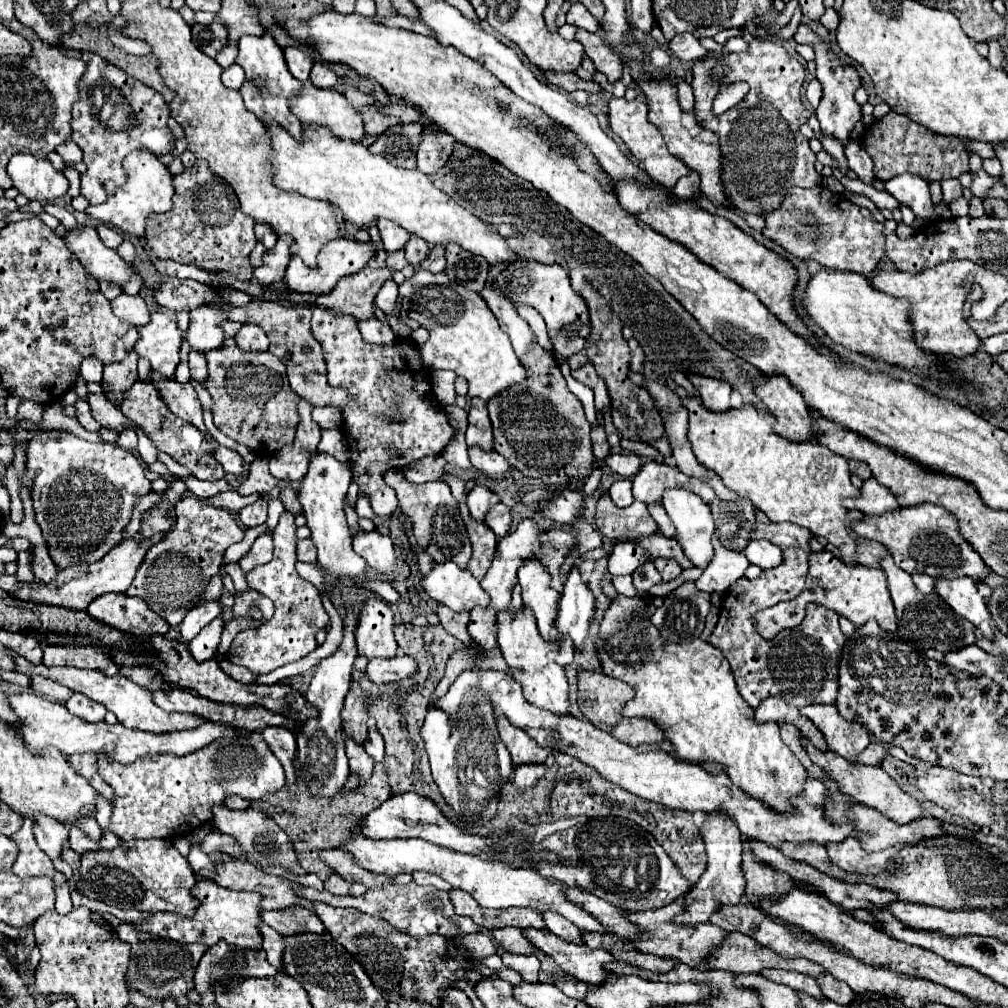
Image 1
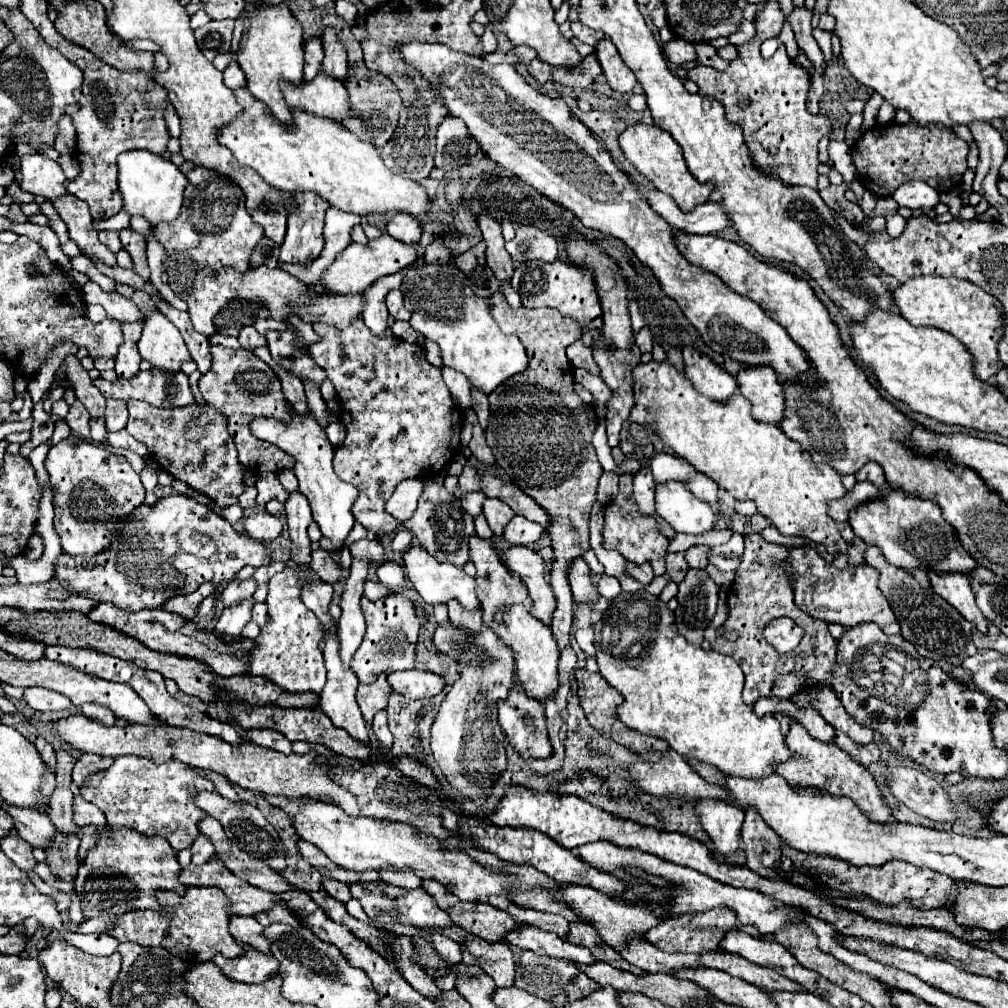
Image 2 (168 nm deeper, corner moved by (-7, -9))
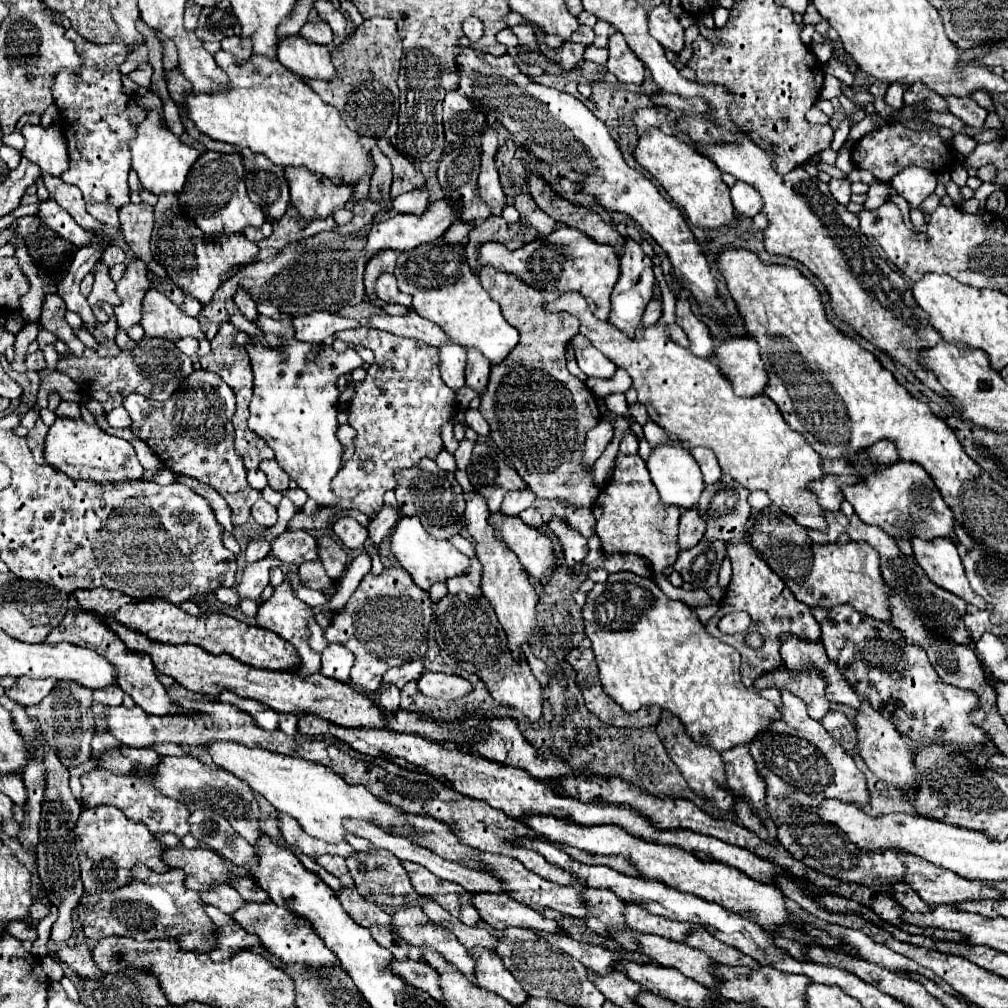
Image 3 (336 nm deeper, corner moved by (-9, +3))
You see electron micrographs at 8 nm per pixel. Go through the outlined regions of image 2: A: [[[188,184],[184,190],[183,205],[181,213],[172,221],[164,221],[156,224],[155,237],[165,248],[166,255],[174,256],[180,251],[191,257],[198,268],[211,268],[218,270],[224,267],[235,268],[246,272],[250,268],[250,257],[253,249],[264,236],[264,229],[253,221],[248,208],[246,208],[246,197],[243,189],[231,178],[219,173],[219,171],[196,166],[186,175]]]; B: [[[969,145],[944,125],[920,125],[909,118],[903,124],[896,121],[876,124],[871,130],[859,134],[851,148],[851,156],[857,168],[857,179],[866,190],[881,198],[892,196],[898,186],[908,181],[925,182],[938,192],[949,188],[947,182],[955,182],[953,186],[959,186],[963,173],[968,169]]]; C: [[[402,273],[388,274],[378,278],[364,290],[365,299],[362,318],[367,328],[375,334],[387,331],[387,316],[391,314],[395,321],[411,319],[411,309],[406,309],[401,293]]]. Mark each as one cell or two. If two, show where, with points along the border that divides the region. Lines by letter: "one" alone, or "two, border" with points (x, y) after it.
A: one
B: one
C: two, border (400, 289), (391, 289), (384, 297), (385, 307), (389, 314)

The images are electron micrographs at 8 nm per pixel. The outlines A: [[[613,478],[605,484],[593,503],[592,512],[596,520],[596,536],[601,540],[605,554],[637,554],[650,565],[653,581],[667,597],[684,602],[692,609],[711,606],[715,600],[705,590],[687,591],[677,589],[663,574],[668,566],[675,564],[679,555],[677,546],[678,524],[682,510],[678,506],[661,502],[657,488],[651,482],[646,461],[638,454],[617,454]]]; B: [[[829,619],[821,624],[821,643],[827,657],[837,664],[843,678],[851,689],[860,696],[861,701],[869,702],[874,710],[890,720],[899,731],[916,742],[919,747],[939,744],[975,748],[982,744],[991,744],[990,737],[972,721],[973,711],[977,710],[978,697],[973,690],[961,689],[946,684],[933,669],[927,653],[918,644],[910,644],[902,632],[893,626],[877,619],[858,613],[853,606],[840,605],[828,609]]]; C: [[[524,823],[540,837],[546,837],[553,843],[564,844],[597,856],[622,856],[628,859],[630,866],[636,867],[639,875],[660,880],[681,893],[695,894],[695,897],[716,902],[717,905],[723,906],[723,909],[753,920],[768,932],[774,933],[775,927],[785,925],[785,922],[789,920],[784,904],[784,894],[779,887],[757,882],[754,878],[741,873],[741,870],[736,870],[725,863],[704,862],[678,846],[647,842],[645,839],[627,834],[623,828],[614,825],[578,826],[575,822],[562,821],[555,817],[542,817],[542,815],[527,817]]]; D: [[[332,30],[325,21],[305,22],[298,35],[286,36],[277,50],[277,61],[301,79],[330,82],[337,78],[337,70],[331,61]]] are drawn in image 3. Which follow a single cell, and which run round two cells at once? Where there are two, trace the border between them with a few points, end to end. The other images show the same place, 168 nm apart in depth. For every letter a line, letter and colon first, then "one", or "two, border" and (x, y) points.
A: one
B: one
C: one
D: two, border (297, 35), (308, 41), (330, 47)

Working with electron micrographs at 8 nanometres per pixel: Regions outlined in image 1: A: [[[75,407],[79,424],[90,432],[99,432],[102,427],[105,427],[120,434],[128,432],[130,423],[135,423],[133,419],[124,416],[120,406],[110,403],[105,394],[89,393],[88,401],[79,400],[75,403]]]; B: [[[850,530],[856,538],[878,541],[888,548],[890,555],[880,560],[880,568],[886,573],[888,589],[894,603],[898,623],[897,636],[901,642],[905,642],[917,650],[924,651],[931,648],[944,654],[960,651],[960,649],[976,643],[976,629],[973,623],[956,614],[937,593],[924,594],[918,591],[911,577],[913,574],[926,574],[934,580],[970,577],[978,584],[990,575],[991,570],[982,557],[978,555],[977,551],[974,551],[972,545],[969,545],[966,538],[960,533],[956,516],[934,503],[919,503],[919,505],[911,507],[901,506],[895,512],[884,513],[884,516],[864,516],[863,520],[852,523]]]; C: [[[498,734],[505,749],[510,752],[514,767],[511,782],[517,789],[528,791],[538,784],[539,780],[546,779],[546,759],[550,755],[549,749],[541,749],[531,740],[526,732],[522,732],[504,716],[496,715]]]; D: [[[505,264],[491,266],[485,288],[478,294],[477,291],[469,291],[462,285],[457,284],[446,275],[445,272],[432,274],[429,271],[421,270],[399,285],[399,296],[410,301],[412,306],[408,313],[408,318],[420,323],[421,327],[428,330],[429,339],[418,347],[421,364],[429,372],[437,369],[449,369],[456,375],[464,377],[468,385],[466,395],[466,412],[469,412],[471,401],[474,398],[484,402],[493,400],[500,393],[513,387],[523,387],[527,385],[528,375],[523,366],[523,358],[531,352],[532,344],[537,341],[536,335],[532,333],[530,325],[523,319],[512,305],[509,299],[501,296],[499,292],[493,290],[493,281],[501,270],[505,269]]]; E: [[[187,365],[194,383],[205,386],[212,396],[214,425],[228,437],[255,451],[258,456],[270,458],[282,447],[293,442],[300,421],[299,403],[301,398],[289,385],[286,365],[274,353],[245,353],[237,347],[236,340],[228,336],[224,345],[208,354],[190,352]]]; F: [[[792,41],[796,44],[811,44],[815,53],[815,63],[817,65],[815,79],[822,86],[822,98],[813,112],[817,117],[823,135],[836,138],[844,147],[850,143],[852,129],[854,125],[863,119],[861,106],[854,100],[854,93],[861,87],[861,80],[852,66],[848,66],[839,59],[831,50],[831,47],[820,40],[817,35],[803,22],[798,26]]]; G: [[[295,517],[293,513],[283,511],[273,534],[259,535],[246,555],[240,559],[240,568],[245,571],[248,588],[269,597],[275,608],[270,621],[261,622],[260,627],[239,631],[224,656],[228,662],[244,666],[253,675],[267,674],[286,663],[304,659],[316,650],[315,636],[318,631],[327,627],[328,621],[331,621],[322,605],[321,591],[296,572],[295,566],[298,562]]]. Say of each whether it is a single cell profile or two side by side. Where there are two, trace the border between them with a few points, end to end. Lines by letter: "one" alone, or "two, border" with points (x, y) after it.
A: two, border (87, 401), (91, 413), (102, 426)
B: two, border (890, 555), (899, 566), (910, 575)
C: two, border (543, 764), (520, 764), (514, 768)
D: two, border (481, 294), (480, 296), (495, 317), (499, 327), (507, 335), (513, 353), (521, 361)
E: two, border (205, 354), (207, 371), (205, 385)
F: one
G: two, border (272, 534), (272, 556), (265, 562), (257, 564), (245, 572)

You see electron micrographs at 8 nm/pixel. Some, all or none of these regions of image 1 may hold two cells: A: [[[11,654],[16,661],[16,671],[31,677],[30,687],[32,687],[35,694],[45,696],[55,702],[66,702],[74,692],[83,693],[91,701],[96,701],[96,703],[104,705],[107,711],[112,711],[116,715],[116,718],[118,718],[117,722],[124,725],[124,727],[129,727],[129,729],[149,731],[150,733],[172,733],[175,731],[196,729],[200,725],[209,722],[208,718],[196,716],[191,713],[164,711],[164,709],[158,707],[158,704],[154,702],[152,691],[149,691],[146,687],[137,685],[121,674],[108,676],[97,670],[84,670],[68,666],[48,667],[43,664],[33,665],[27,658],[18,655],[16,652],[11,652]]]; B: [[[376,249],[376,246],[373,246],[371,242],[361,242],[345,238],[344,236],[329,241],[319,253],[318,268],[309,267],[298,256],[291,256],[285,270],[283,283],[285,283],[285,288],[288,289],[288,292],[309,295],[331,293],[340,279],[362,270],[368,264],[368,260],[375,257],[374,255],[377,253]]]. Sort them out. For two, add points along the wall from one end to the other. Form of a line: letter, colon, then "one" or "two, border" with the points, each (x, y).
A: two, border (31, 677), (33, 675), (46, 676), (75, 691)
B: one

